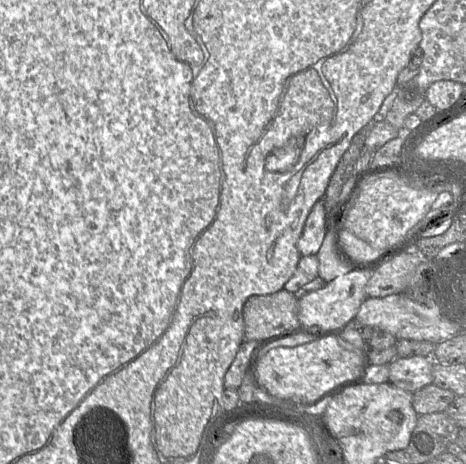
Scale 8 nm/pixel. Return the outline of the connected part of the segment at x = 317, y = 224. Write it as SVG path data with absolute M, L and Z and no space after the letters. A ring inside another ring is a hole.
M323 198L311 209L298 241L301 256L317 255L326 235L326 209Z

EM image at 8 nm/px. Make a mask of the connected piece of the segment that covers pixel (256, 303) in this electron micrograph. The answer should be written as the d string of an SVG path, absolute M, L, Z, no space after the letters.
M284 289L272 294L248 298L243 307L244 341L257 341L299 326L301 322L299 322L298 300L298 295Z

